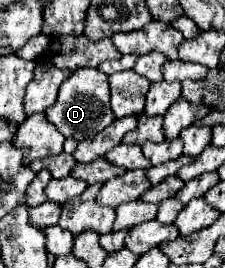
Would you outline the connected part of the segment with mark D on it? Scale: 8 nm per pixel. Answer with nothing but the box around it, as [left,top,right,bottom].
[46,68,116,142]

